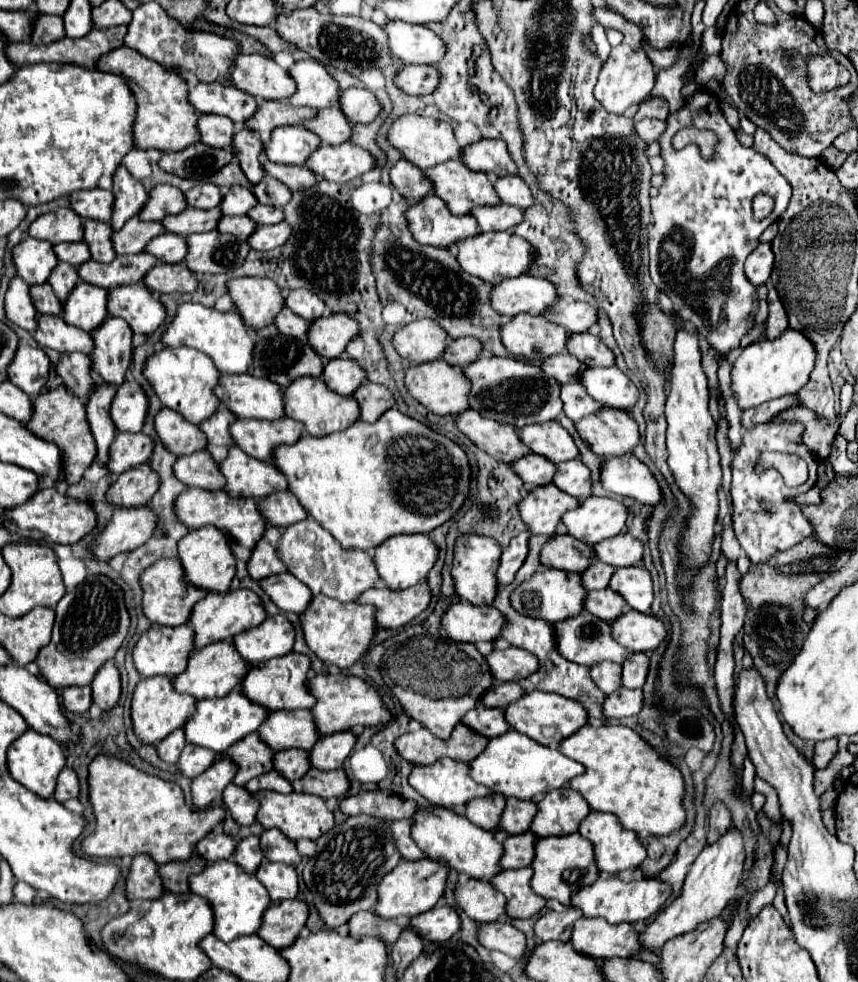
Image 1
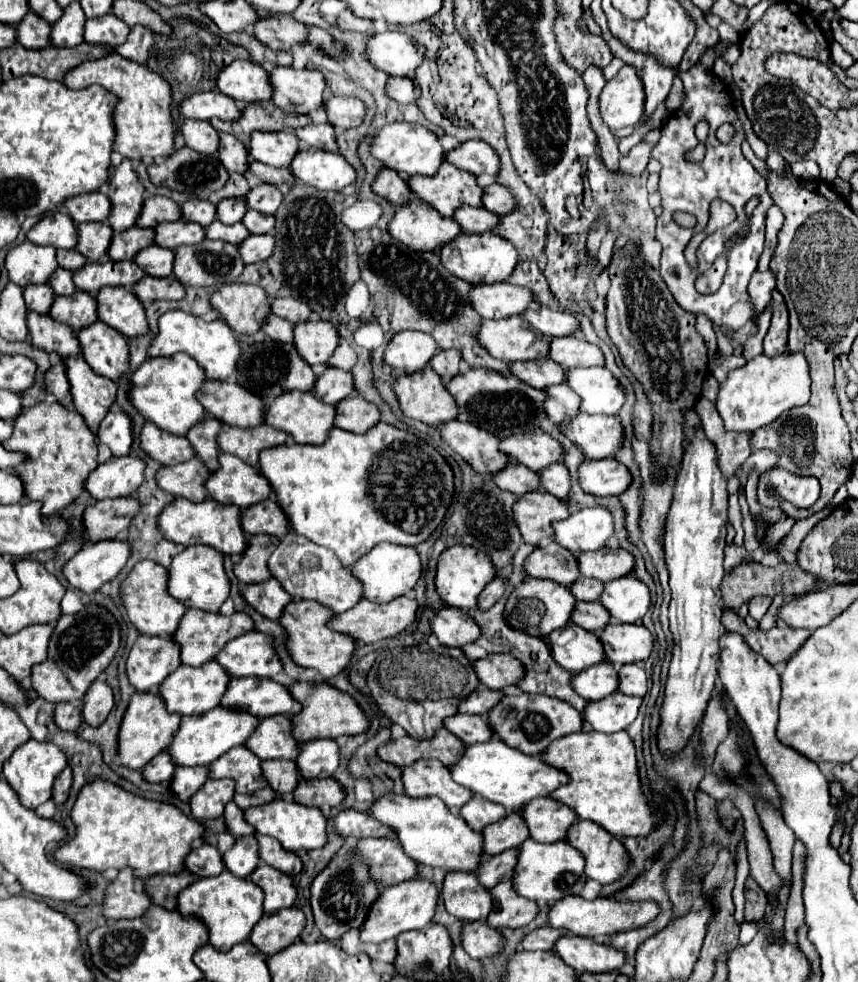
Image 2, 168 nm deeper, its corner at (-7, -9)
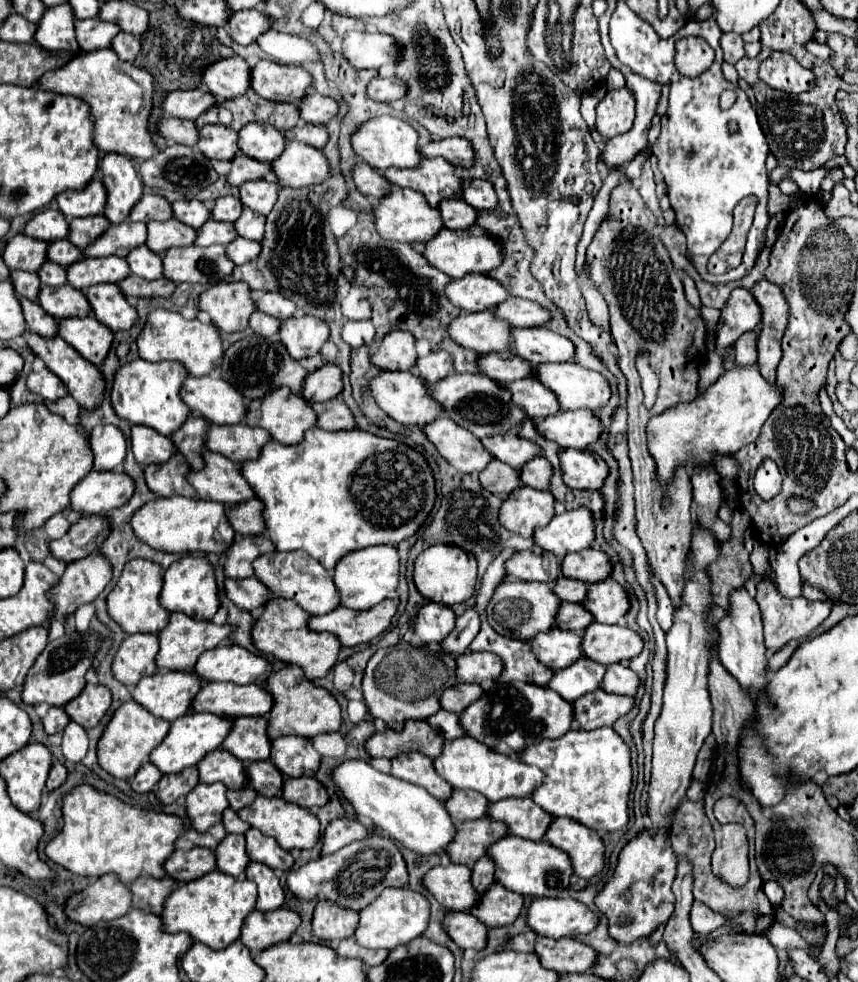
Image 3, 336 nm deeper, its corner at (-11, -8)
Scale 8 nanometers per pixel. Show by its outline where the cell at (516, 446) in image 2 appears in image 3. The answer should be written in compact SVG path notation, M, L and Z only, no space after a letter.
M499 434L499 436L491 436L491 438L483 438L481 442L493 454L493 458L507 462L515 470L519 466L525 466L531 458L541 456L541 446L537 446L535 442L525 440L521 436Z

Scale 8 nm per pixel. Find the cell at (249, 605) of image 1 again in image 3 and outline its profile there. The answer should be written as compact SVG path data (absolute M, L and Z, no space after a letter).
M173 612L171 622L159 632L159 654L157 654L157 666L167 670L193 670L195 662L205 650L213 650L223 640L229 640L237 628L233 624L215 626L213 622L195 622L195 618L187 618L183 612Z

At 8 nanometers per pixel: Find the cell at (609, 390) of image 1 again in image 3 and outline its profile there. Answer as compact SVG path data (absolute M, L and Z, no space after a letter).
M575 362L539 364L535 366L535 378L559 396L563 410L587 408L595 412L611 400L611 386L607 378Z

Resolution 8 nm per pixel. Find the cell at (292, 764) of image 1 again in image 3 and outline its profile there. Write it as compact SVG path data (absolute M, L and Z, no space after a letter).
M269 760L247 764L247 778L249 786L253 786L263 796L277 796L285 782L283 774L279 774L279 770L275 770Z

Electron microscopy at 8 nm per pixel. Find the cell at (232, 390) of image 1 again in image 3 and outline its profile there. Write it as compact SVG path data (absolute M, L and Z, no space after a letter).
M189 376L181 388L181 398L193 412L199 412L211 424L239 424L247 412L239 390L211 376Z

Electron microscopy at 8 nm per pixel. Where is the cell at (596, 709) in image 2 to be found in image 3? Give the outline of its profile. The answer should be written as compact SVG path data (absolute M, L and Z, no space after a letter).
M593 690L573 702L575 720L583 730L595 730L613 726L635 706L635 698L607 694L605 690Z

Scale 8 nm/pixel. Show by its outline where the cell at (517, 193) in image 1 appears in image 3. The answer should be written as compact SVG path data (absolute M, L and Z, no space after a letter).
M487 180L463 182L463 200L477 210L493 210L499 204L495 188Z

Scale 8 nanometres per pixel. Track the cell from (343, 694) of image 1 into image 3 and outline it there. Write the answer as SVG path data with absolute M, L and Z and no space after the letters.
M289 664L283 670L275 672L267 680L265 688L275 698L275 704L269 712L269 728L267 728L269 738L275 740L281 736L289 736L289 734L313 738L313 736L323 734L323 732L339 732L339 728L343 724L339 702L335 700L335 696L329 690L315 686L311 680L307 680L299 666Z

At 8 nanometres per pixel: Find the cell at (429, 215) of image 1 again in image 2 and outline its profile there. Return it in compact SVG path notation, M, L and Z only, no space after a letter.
M411 197L409 203L395 211L387 231L411 251L437 251L447 239L461 235L459 225L453 219L439 215L419 197Z

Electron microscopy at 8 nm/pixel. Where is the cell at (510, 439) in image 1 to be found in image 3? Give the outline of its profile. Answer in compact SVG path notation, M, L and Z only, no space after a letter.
M441 416L435 422L427 424L425 434L437 446L441 456L449 460L459 472L479 472L483 466L487 466L487 462L493 460L473 434L451 422L447 416Z

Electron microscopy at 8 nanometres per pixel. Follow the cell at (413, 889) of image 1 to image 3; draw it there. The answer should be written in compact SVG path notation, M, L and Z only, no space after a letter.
M387 888L375 902L359 912L359 928L355 930L355 938L365 948L393 950L399 944L407 944L425 932L431 914L429 906L429 900L421 892L413 892L409 888Z

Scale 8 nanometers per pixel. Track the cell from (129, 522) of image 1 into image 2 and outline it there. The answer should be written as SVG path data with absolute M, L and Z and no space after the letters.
M99 541L85 543L65 565L63 575L71 587L83 593L95 593L101 585L109 583L119 575L123 563L127 561L127 543L123 541Z

